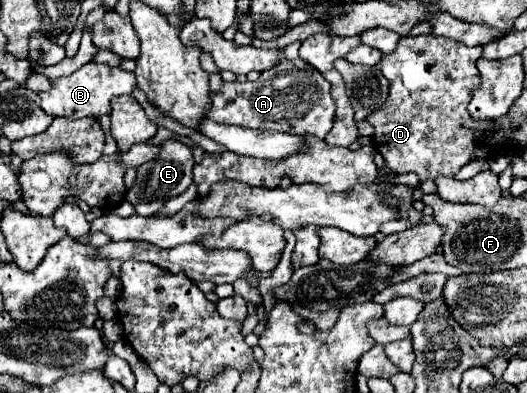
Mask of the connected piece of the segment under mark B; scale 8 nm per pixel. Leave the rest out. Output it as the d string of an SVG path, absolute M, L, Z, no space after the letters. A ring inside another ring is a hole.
M85 64L81 70L65 76L51 80L51 88L45 92L39 92L41 96L41 108L49 116L63 116L69 120L77 120L83 116L103 116L109 114L111 106L109 100L113 96L125 96L131 94L133 88L137 88L137 80L133 72L125 72L121 68L111 68L107 64Z

